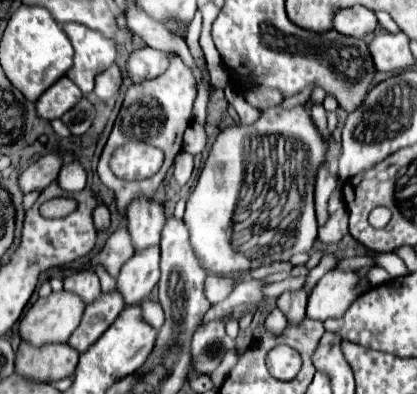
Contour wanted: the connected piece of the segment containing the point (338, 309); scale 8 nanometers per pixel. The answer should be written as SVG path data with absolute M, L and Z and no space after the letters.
M332 270L332 272L326 272L318 284L314 286L314 290L310 292L308 296L308 310L306 310L306 316L312 318L312 320L328 320L328 318L336 318L336 316L342 316L344 310L364 292L362 284L366 282L366 278L358 278L356 272L340 272L340 270Z

